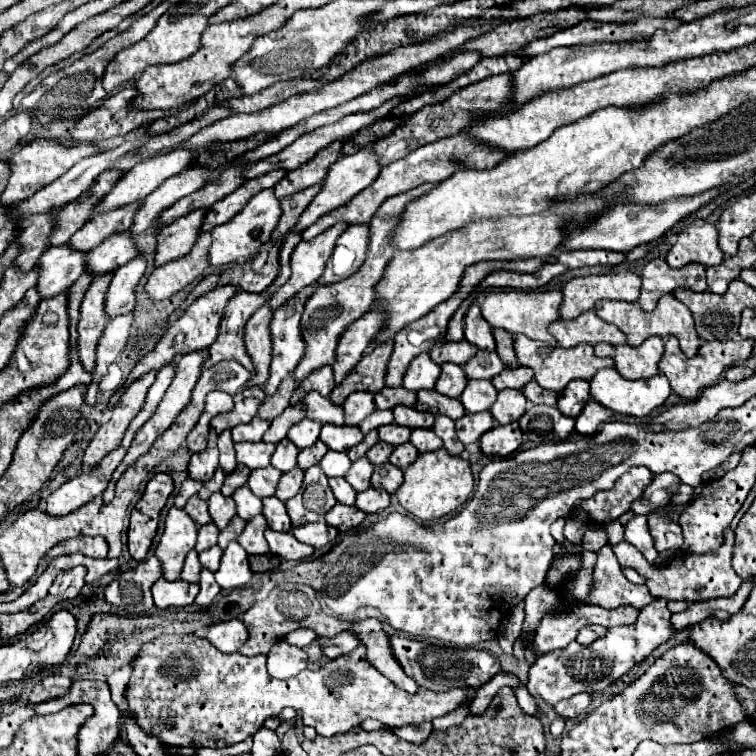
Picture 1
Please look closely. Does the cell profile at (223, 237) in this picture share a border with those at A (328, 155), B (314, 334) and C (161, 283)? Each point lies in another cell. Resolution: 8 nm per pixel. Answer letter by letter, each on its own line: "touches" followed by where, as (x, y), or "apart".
A: touches (275, 195)
B: apart
C: touches (208, 248)

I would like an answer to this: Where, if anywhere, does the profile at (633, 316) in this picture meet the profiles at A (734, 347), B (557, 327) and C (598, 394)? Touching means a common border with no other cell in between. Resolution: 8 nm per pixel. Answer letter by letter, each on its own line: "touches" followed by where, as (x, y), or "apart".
A: touches (680, 346)
B: touches (611, 324)
C: apart

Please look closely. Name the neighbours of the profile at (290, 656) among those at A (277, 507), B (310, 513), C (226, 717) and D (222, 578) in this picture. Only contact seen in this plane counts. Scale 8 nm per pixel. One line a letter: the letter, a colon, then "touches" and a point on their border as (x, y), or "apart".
A: apart
B: apart
C: touches (279, 678)
D: apart

